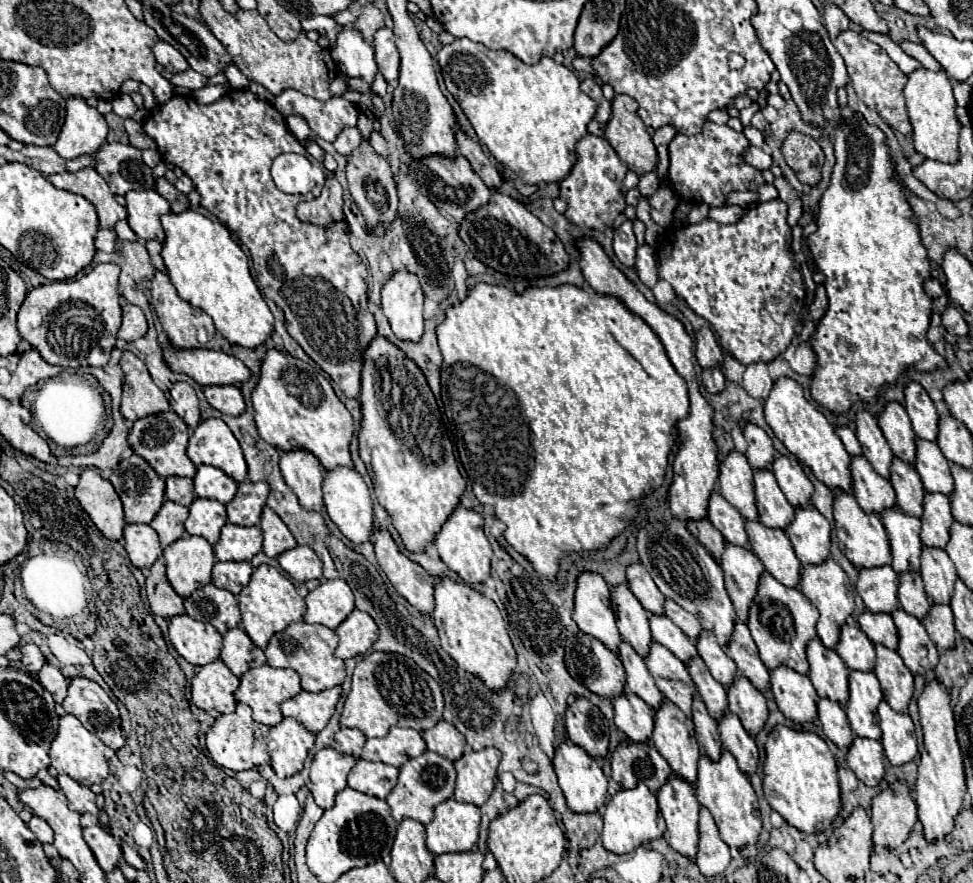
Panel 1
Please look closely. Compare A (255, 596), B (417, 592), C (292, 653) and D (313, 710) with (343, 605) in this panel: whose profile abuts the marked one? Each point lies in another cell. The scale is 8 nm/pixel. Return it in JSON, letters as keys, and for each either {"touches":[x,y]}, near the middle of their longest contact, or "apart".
{"A":{"touches":[305,607]},"B":"apart","C":{"touches":[318,624]},"D":"apart"}

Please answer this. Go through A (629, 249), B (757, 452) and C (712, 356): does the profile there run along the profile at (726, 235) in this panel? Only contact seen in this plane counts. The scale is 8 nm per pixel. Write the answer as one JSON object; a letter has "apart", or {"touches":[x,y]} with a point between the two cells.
{"A":"apart","B":"apart","C":{"touches":[716,338]}}

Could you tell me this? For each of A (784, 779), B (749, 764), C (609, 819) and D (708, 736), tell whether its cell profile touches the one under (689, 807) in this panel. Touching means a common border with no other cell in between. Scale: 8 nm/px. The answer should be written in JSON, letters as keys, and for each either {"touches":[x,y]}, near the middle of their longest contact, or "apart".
{"A":"apart","B":"apart","C":{"touches":[661,814]},"D":"apart"}

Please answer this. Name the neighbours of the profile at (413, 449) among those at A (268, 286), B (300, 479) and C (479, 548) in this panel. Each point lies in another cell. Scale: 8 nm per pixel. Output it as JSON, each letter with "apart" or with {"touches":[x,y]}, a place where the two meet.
{"A":{"touches":[362,367]},"B":"apart","C":{"touches":[444,523]}}

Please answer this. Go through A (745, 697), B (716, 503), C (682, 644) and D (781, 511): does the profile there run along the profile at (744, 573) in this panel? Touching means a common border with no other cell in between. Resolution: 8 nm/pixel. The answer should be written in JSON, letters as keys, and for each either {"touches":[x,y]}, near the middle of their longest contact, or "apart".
{"A":"apart","B":{"touches":[738,546]},"C":"apart","D":"apart"}

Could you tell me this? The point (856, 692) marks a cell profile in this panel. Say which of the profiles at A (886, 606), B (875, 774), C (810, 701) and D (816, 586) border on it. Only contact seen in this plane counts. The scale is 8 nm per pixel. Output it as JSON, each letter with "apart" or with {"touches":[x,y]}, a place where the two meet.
{"A":"apart","B":{"touches":[868,738]},"C":"apart","D":"apart"}

